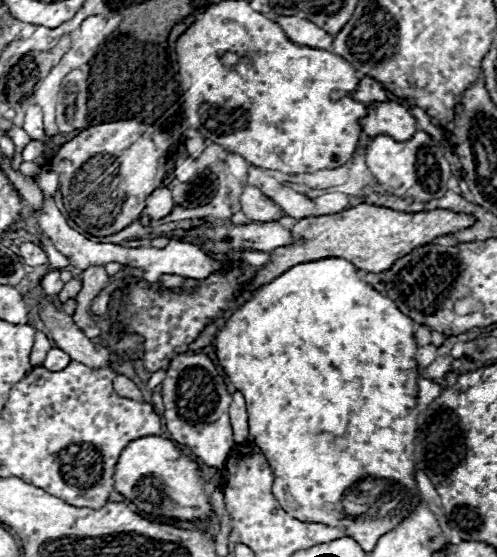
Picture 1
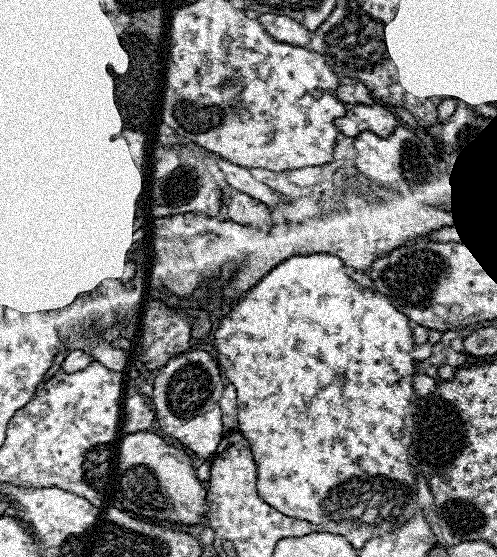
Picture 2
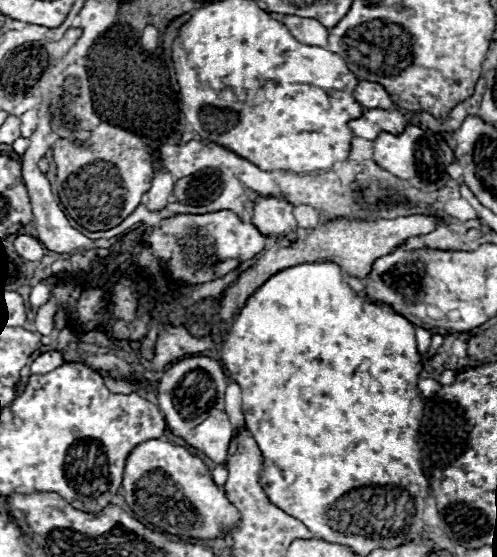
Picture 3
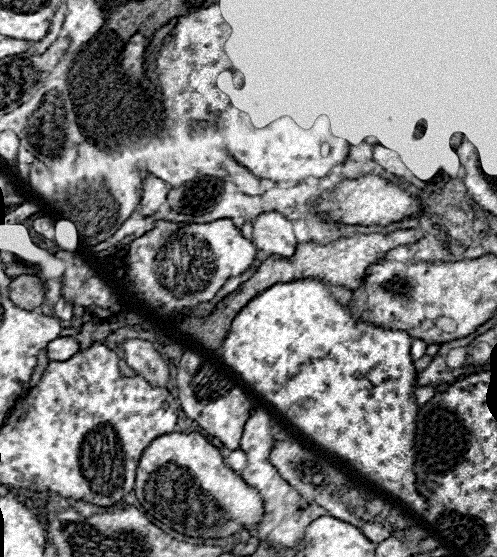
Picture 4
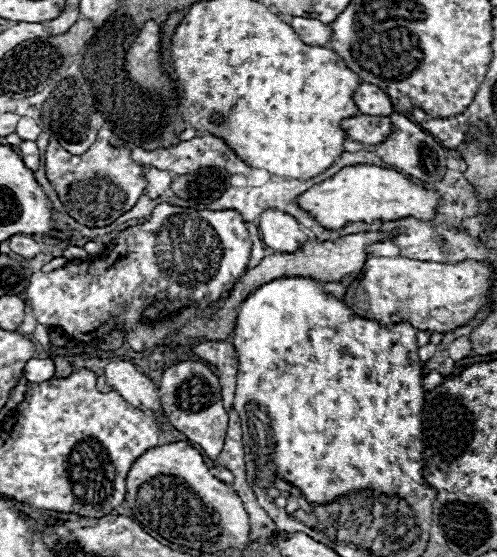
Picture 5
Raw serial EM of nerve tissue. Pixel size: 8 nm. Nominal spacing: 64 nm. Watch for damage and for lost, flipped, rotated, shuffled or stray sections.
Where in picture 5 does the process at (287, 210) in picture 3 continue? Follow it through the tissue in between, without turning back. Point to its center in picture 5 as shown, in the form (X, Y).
(282, 233)

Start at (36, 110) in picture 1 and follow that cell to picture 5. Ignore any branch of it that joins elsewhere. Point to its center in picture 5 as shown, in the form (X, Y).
(28, 129)

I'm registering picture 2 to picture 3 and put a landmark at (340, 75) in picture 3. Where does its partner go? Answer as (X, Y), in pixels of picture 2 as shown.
(321, 74)

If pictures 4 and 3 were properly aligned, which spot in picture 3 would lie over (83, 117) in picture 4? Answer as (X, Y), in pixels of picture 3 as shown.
(100, 102)

